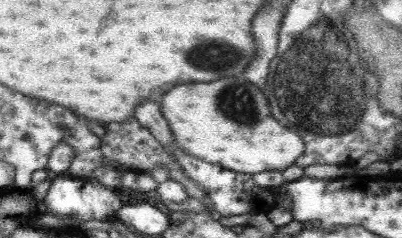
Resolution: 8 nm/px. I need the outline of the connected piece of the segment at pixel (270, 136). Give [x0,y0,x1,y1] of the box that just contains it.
[161,74,303,175]

